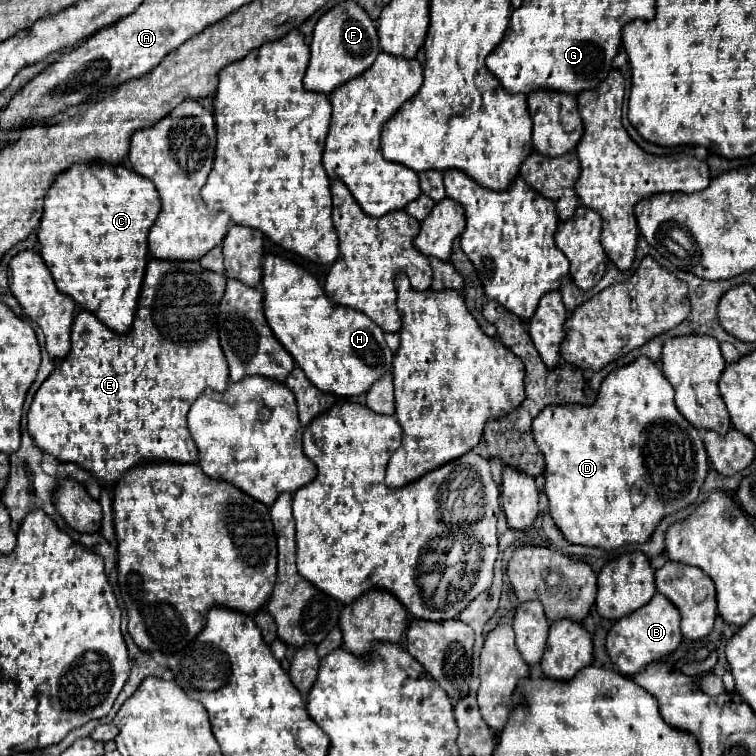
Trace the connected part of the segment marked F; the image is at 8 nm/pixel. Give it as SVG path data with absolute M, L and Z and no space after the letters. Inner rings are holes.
M341 2L335 8L331 8L325 16L321 16L315 26L311 40L311 62L303 78L305 88L309 92L331 94L335 88L343 86L345 82L371 68L379 54L381 46L375 22L367 18L367 14L363 14L363 8L355 6L355 2Z

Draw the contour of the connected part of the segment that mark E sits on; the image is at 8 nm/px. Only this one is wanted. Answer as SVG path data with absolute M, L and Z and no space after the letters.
M149 260L147 264L147 272L145 272L145 280L143 280L143 290L141 290L141 300L139 300L139 308L135 314L135 322L131 326L131 330L127 334L115 334L113 330L109 330L107 326L103 326L91 312L79 312L75 322L73 322L73 334L71 334L71 352L67 354L67 358L63 360L61 368L57 368L37 390L33 404L29 408L29 434L33 436L33 442L39 450L49 452L53 458L57 458L59 462L73 462L77 466L81 466L85 472L89 472L93 478L97 478L99 482L103 482L103 486L115 486L121 476L135 468L135 466L143 466L145 462L177 462L177 464L193 464L197 462L197 446L187 430L187 412L191 408L191 404L195 402L195 398L199 394L203 394L205 388L217 390L217 392L225 392L227 390L227 382L229 382L229 374L227 374L227 362L223 358L223 350L219 346L219 334L217 334L217 322L215 322L215 314L217 314L217 306L223 298L223 290L225 290L225 282L227 278L223 274L215 274L215 272L207 272L199 266L199 262L159 262L159 260Z

